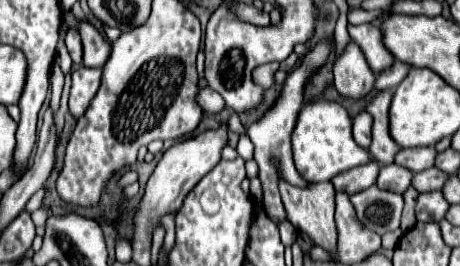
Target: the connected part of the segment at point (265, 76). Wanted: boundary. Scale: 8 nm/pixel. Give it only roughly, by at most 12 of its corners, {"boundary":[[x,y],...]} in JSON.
{"boundary":[[277,62],[255,68],[254,83],[271,88],[275,84]]}

